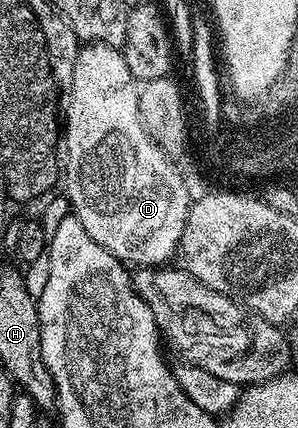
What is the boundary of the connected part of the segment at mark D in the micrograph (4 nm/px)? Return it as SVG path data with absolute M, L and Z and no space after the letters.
M91 42L82 45L76 51L73 59L75 60L73 62L73 79L69 82L69 103L66 106L64 103L63 106L63 186L65 182L65 194L69 197L70 204L73 205L72 217L77 218L79 224L83 224L83 228L87 228L87 236L91 236L91 240L95 240L95 244L103 244L103 248L107 248L107 252L111 252L111 256L115 256L120 262L126 264L134 262L132 265L137 268L160 267L162 264L168 263L165 261L172 254L174 257L178 253L191 205L189 190L185 187L180 172L173 167L172 160L164 154L166 151L161 143L154 141L148 128L145 127L139 108L139 82L133 77L131 68L127 68L124 53L118 47L108 46L106 42Z

